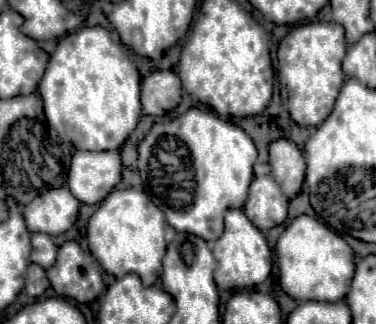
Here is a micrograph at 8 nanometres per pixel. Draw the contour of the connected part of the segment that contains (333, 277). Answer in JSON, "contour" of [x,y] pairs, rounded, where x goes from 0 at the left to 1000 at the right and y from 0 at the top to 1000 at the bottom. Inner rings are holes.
{"contour":[[[790,667],[769,685],[731,759],[742,815],[742,877],[785,926],[896,932],[928,901],[944,840],[944,784],[934,759],[859,685],[827,667]]]}

